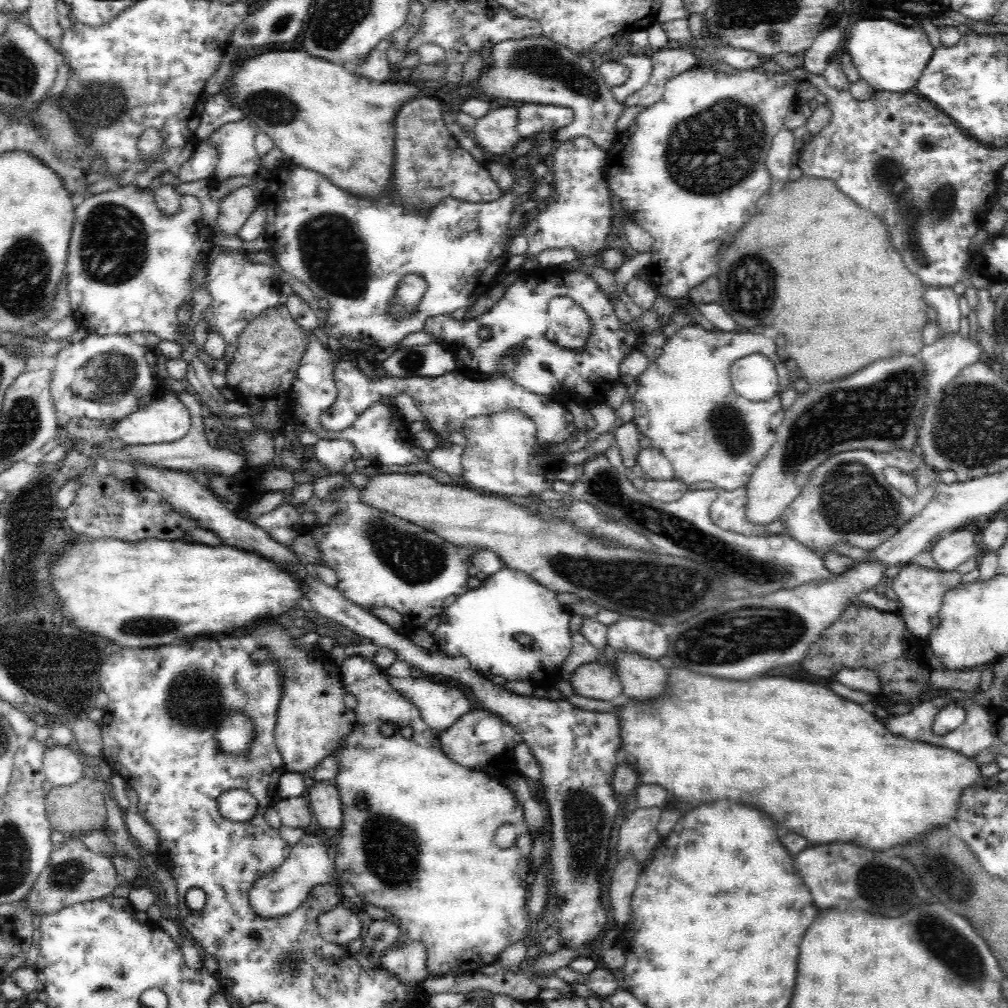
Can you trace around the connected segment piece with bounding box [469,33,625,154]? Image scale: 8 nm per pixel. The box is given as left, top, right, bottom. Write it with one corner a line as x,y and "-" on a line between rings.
544,34
506,40
490,47
490,61
484,63
478,78
469,86
480,96
521,103
552,104
574,109
573,121
565,130
555,133
554,141
568,142
584,138
596,145
602,153
608,152
617,142
616,122
624,114
625,106
614,100
611,88
605,84
599,68
582,53
548,39

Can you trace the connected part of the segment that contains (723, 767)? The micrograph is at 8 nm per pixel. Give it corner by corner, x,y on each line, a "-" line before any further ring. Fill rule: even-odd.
671,667
666,675
665,691
653,699
636,701
626,699
618,703
613,712
619,722
620,750
624,752
622,762
630,764
634,774
638,774
640,784
656,784
662,786
668,794
672,794
680,802
714,802
714,800
736,800
740,804
748,804
750,808
760,810
772,822
794,830
802,838
806,838
808,846
812,844
828,844
828,842
852,843
858,848
868,850
882,850
902,844
920,836
926,828
934,828
938,824
953,827
953,818
959,801
959,794
964,787
977,785
983,778
978,777
980,767
972,759
962,756
948,748
936,747
931,744
920,744
918,740
904,740
896,738
872,713
863,710
858,704
848,702
822,686
806,684
800,680
788,678
754,678
748,682
728,682
718,680
715,676
700,676
684,668

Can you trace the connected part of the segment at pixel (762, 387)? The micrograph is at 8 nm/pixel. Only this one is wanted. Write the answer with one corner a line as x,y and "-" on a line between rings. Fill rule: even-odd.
749,354
734,362
729,373
736,394
752,402
770,400
779,385
772,361
761,354

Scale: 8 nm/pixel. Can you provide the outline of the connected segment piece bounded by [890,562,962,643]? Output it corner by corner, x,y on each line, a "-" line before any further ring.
910,562
899,567
899,571
891,578
890,586
899,597
900,609
908,631
922,642
927,643
928,636
932,630
930,619
936,616
946,593
954,590
962,583
962,575
959,571
941,571
940,569
928,569
916,562

